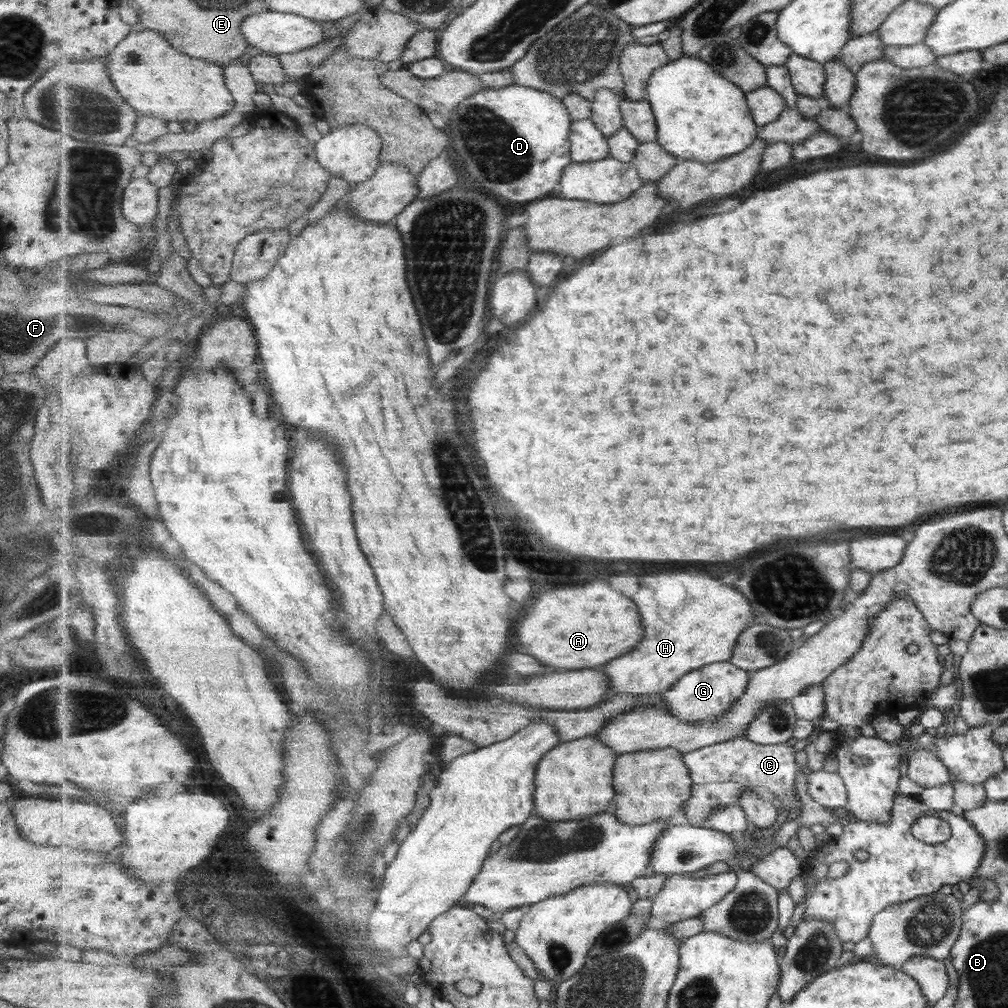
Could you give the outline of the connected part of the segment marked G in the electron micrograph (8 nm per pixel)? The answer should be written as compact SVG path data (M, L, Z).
M731 661L715 662L682 676L668 691L662 693L663 706L672 714L688 720L717 720L732 711L750 684L749 672Z

